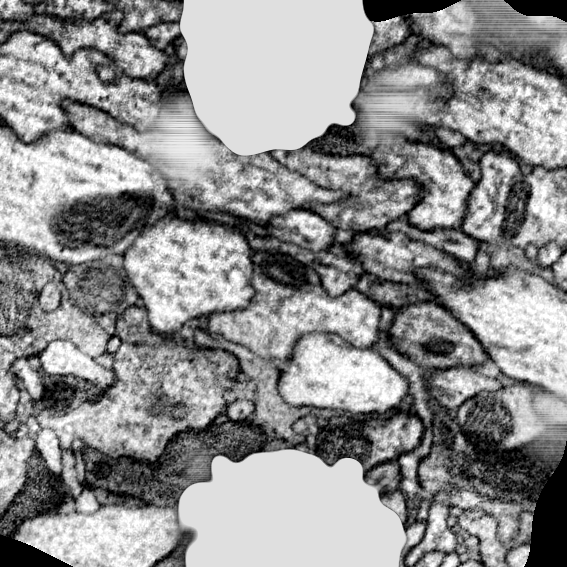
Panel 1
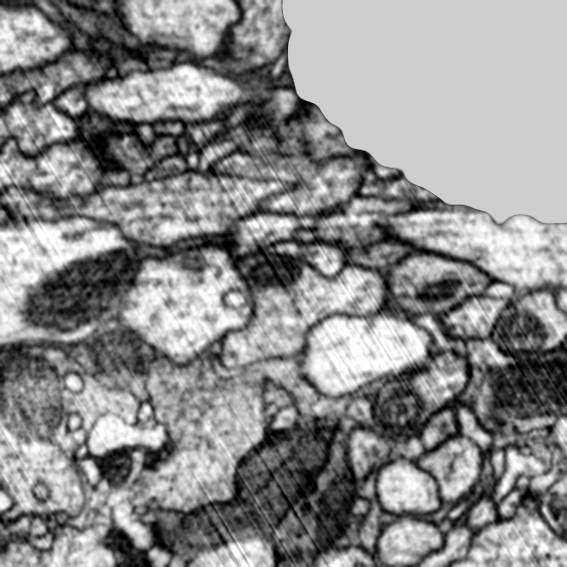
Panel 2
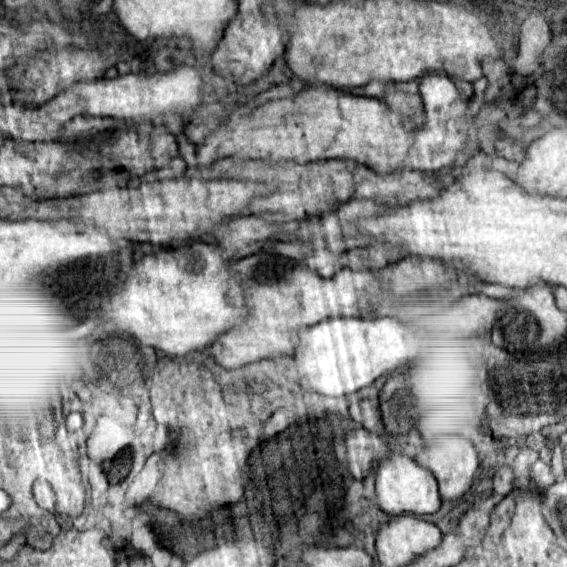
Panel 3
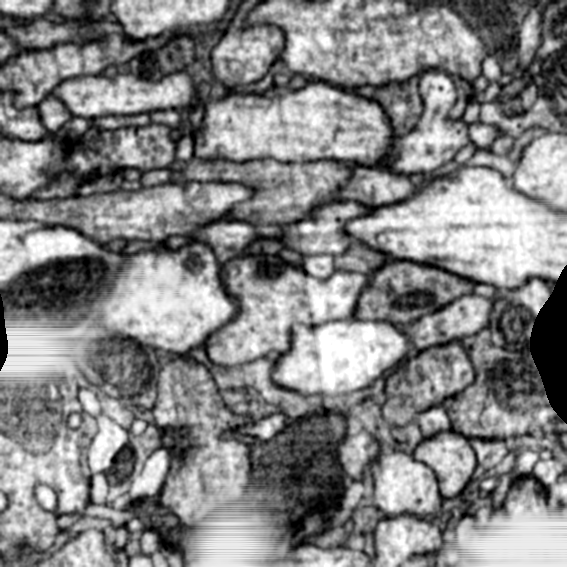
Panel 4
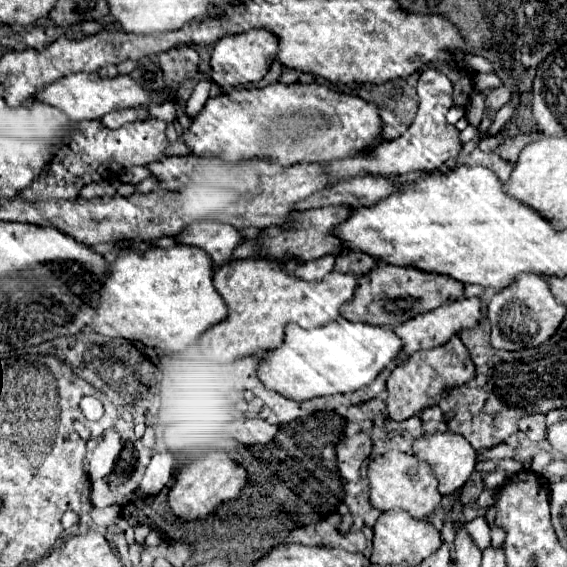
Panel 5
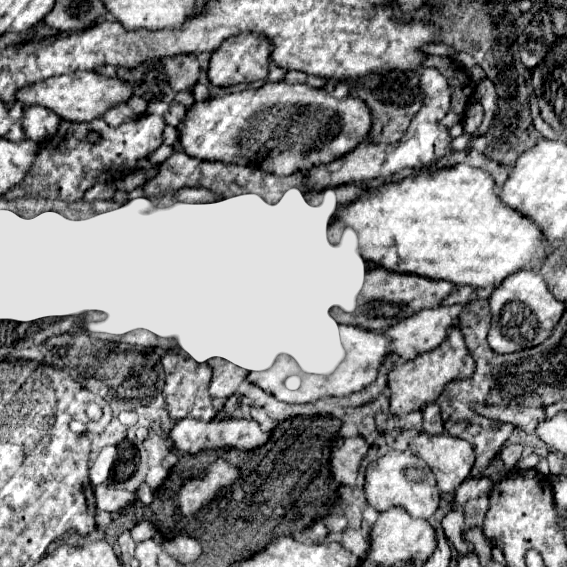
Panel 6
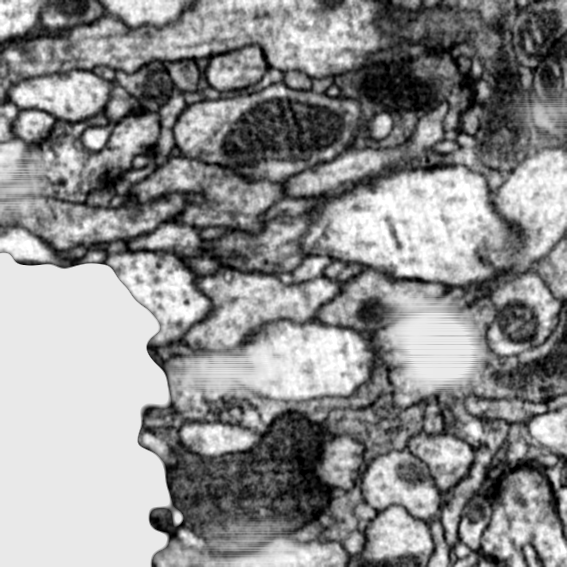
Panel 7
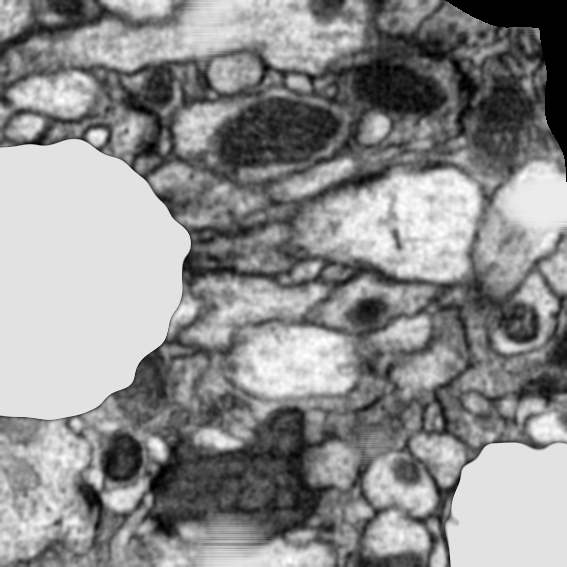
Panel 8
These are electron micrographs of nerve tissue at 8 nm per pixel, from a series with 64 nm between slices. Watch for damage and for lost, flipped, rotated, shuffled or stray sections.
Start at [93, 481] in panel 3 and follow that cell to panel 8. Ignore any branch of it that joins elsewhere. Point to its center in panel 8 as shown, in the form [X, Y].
[125, 501]

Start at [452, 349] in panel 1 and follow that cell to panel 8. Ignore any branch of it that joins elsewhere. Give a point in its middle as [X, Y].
[365, 304]

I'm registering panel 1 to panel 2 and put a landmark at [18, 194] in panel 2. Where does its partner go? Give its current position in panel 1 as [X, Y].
[69, 104]

